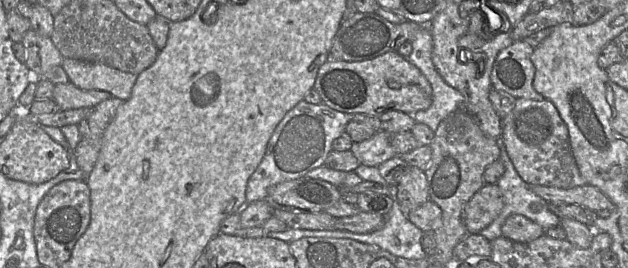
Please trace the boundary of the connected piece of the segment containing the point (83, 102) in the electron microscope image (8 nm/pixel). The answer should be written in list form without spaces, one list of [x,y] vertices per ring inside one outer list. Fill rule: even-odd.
[[[71,82],[55,84],[53,89],[53,100],[59,110],[70,110],[77,108],[94,108],[97,104],[112,97],[108,92],[102,90],[83,90]]]

